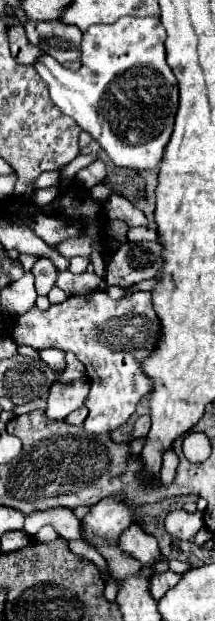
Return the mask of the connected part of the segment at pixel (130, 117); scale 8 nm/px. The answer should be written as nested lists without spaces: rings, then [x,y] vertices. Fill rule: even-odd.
[[[122,17],[122,19],[118,19],[118,23],[114,23],[114,25],[94,25],[94,27],[90,27],[90,29],[83,34],[80,45],[82,67],[80,67],[78,71],[64,69],[64,67],[62,67],[54,57],[50,57],[50,55],[40,57],[38,63],[34,65],[36,71],[38,71],[38,75],[48,83],[52,101],[64,111],[64,115],[70,115],[70,117],[82,127],[82,131],[90,133],[90,137],[100,143],[100,147],[106,151],[106,155],[112,159],[112,163],[114,163],[116,167],[132,169],[132,171],[150,171],[150,169],[156,169],[158,163],[160,163],[160,159],[162,159],[162,155],[164,155],[164,149],[166,149],[166,145],[168,145],[168,141],[170,141],[172,127],[174,127],[174,117],[176,117],[176,109],[178,109],[178,83],[176,83],[176,77],[174,77],[172,69],[170,69],[168,63],[166,63],[164,39],[166,39],[166,31],[164,31],[160,19],[156,19],[156,17]]]

